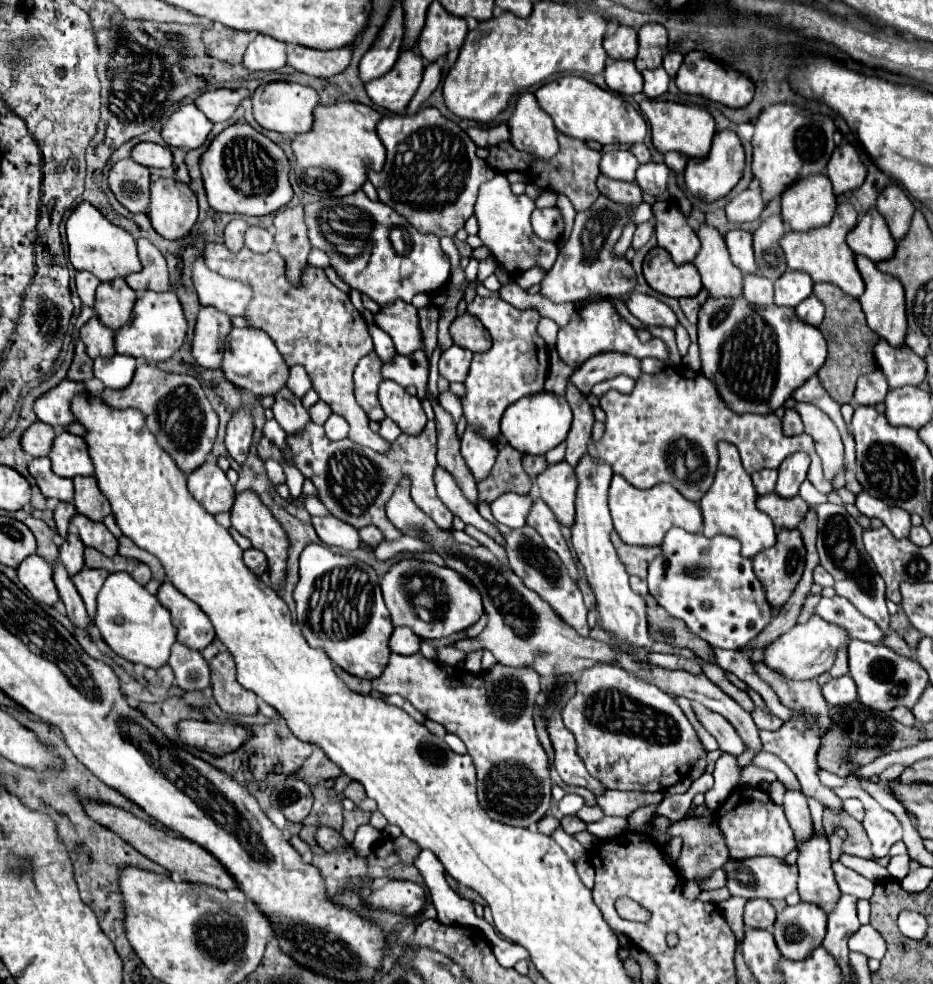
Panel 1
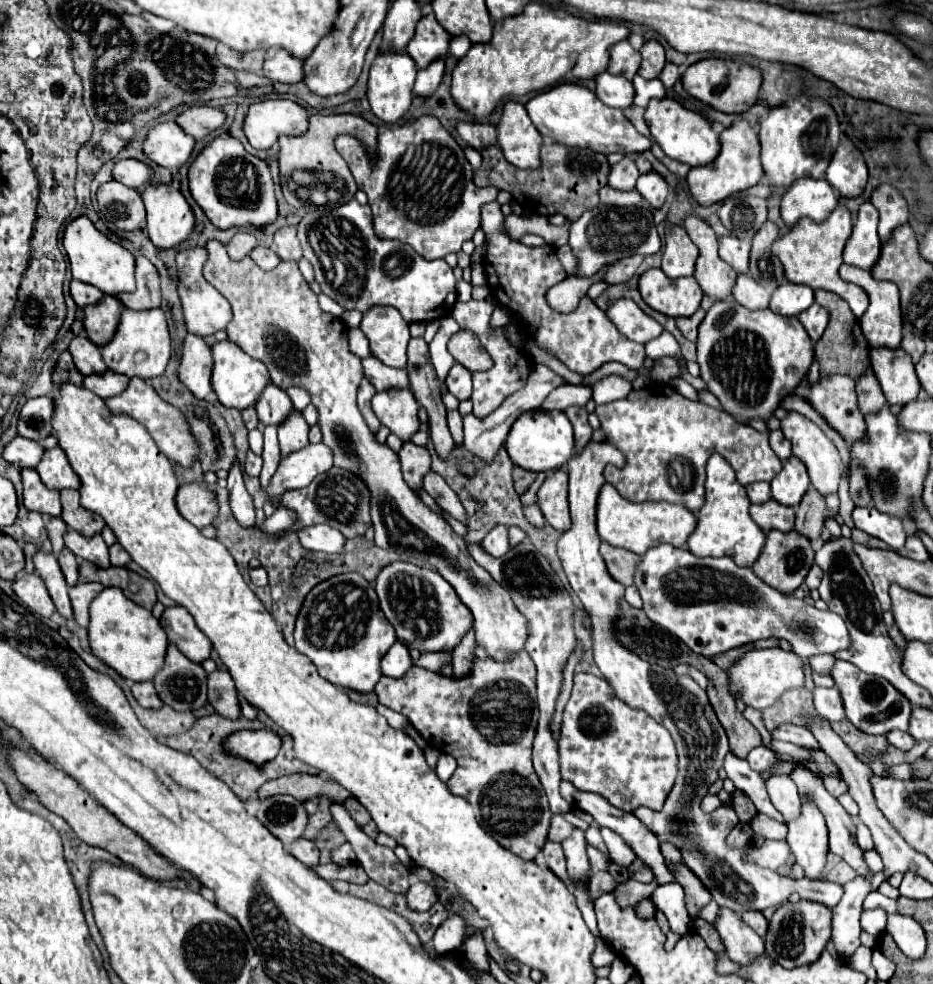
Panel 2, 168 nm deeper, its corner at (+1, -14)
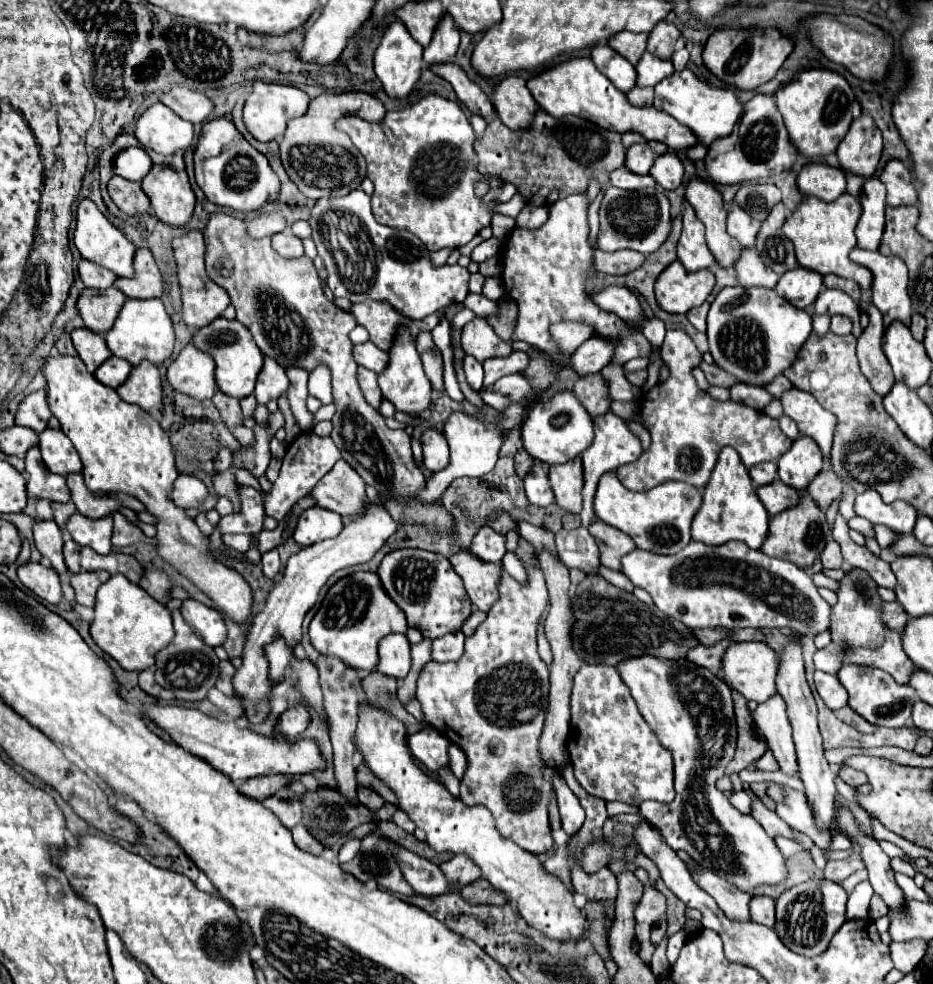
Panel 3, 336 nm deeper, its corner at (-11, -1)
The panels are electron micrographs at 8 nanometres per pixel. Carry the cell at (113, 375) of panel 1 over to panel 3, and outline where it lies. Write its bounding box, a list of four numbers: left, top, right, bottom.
[93,357,131,389]

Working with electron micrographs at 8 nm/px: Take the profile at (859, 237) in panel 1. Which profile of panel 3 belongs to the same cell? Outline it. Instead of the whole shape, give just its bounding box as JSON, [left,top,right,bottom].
[857,177,885,251]

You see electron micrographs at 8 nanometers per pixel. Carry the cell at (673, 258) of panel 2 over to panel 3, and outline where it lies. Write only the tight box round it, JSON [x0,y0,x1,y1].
[677,201,715,271]

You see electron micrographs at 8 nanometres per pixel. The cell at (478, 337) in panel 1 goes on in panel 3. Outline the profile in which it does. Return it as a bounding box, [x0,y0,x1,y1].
[461,317,513,363]

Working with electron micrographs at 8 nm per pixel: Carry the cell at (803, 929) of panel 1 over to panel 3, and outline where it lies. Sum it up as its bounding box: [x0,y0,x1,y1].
[775,879,847,955]

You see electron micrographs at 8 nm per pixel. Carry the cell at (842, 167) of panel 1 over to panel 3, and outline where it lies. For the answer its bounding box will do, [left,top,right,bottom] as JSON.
[837,115,881,177]

